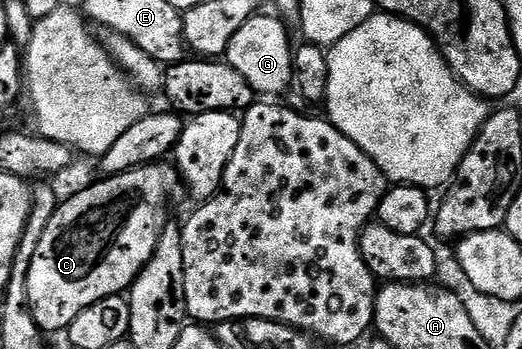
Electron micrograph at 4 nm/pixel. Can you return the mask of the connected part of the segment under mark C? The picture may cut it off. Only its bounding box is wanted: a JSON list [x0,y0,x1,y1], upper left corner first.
[28,161,182,332]

